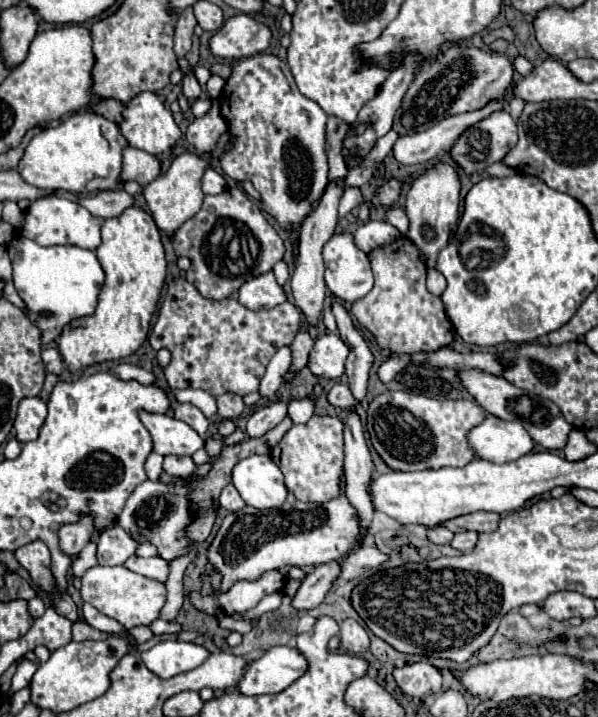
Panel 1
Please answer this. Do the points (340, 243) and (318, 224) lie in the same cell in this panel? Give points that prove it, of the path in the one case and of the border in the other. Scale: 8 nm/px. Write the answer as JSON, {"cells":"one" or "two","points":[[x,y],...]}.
{"cells":"two","points":[[329,291],[329,288],[326,286],[325,281],[326,267],[322,252],[324,246],[329,242],[329,239],[332,238],[332,236],[335,234]]}

